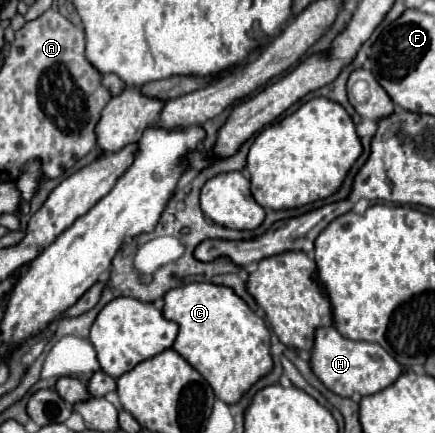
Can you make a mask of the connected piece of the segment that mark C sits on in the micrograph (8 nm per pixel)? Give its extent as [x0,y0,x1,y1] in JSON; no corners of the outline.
[162,283,274,405]

